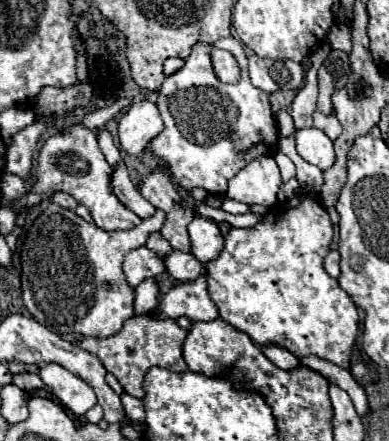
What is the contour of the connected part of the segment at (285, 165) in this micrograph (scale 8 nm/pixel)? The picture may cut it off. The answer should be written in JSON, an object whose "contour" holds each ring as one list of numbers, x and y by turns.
{"contour":[[277,153,277,155,275,155,275,161,277,161,279,169,281,169,281,177,283,177,283,181,289,181,289,179,295,177,295,165,293,165,293,161,291,161,287,155]]}

